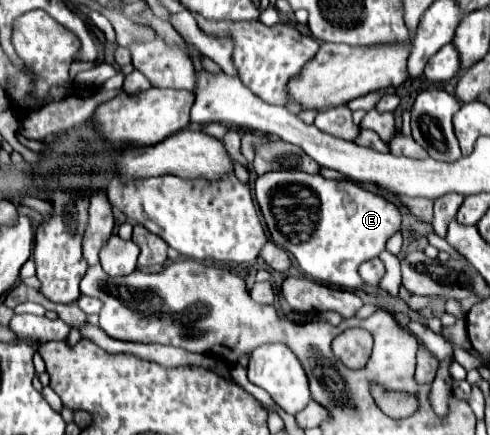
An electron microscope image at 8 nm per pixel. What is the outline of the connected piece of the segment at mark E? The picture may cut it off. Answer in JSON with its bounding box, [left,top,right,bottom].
[255,171,401,289]

